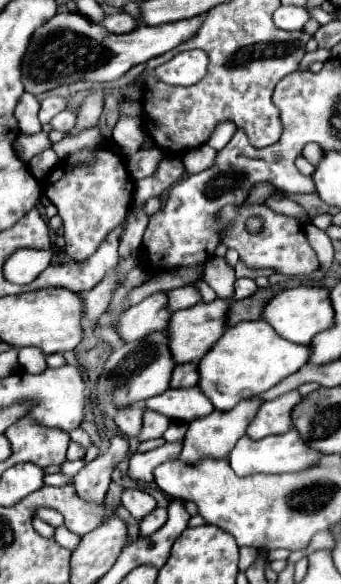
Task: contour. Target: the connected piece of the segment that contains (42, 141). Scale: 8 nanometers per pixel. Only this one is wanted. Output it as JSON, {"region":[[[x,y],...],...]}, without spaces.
{"region":[[[40,131],[36,135],[18,135],[18,139],[16,139],[16,153],[22,161],[28,161],[32,155],[36,155],[48,147],[52,147],[52,141],[50,141],[48,133],[44,133],[44,131]]]}

